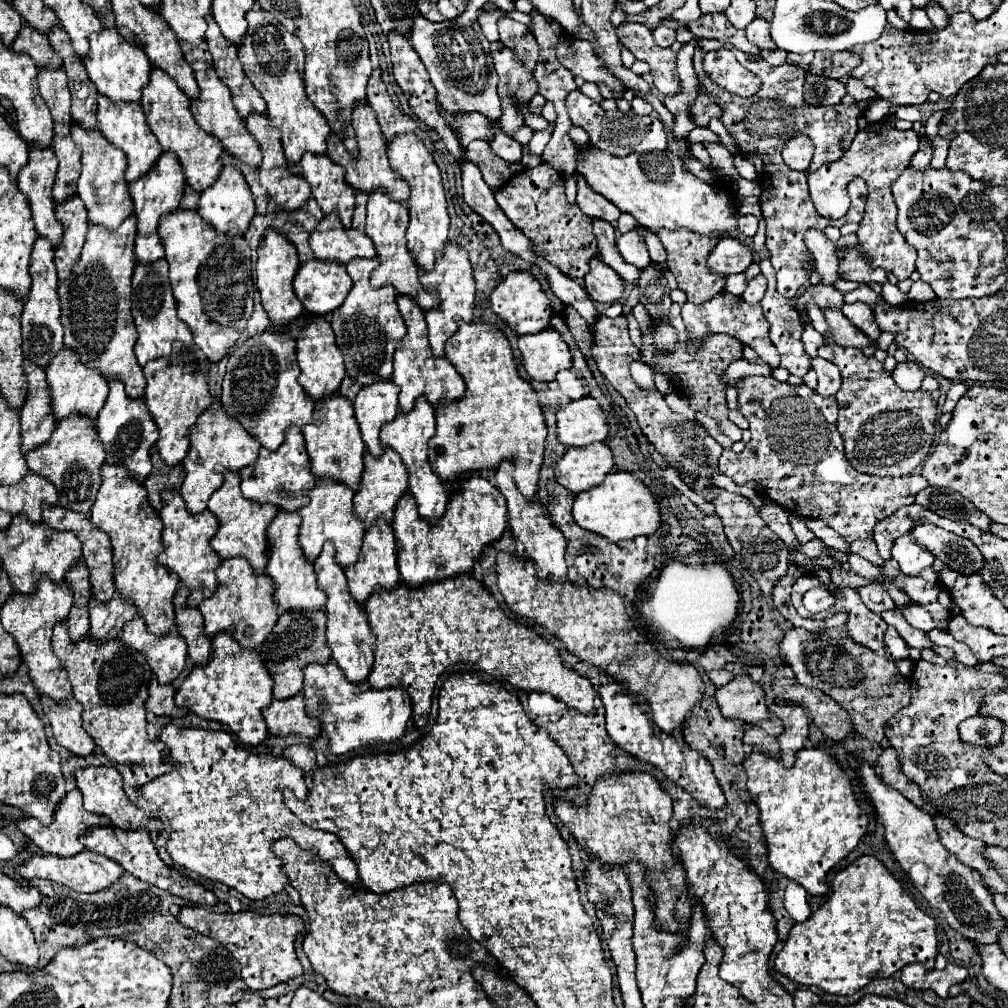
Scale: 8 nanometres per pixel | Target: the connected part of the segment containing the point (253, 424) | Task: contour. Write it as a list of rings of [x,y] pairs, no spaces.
[[[271,330],[255,334],[229,356],[221,396],[223,410],[235,416],[245,430],[261,442],[261,446],[277,450],[285,440],[285,430],[289,426],[305,426],[311,422],[313,400],[303,392],[297,378],[299,366],[295,338],[291,334],[273,334]]]

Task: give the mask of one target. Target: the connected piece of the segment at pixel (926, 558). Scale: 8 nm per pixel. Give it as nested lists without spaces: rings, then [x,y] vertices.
[[[909,534],[893,544],[893,558],[899,562],[901,572],[907,576],[917,576],[935,560],[933,554],[929,554],[929,550],[925,550],[923,546],[917,546],[917,542],[909,538]]]

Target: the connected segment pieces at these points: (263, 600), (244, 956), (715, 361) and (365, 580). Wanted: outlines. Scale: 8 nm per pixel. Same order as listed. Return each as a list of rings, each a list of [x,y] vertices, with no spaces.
[[[227,558],[217,568],[219,588],[211,598],[205,598],[199,604],[199,610],[205,618],[205,634],[215,636],[217,632],[235,628],[235,638],[245,648],[257,648],[263,644],[263,640],[273,630],[279,612],[277,602],[273,602],[273,582],[269,582],[269,576],[265,572],[253,574],[253,568],[245,558]]]
[[[183,906],[179,922],[203,936],[219,940],[243,966],[243,980],[251,990],[271,988],[279,982],[291,980],[303,974],[303,966],[295,954],[295,936],[305,928],[305,922],[297,914],[257,914],[251,910],[239,912],[211,912],[205,908]]]
[[[637,304],[633,308],[633,316],[637,318],[639,326],[641,326],[641,332],[643,332],[643,348],[641,348],[641,360],[645,364],[651,364],[651,366],[659,366],[663,370],[663,374],[667,374],[675,388],[687,396],[687,400],[691,402],[691,408],[697,410],[697,414],[709,414],[711,418],[715,418],[719,422],[719,430],[723,434],[727,434],[731,440],[741,440],[741,434],[743,430],[737,428],[733,422],[729,422],[727,414],[729,414],[729,408],[727,408],[727,398],[725,398],[725,388],[727,384],[721,380],[723,372],[727,370],[727,366],[739,358],[743,358],[743,344],[737,340],[737,338],[731,338],[731,336],[725,336],[725,334],[715,334],[715,336],[709,336],[705,342],[703,342],[703,348],[697,352],[697,354],[687,354],[685,350],[685,344],[687,344],[687,332],[685,332],[685,324],[681,320],[681,306],[679,304],[671,304],[671,314],[669,314],[669,320],[671,324],[675,326],[675,332],[677,332],[677,348],[671,352],[671,354],[661,354],[653,348],[653,318],[649,316],[649,312],[645,310],[643,304]]]
[[[377,522],[377,526],[373,526],[373,530],[367,530],[363,536],[363,546],[359,552],[359,560],[345,568],[347,580],[349,580],[349,590],[353,594],[353,598],[357,602],[365,602],[369,598],[369,594],[381,586],[381,588],[393,588],[399,584],[401,576],[397,570],[397,544],[395,544],[395,534],[391,526],[385,526],[385,522]]]

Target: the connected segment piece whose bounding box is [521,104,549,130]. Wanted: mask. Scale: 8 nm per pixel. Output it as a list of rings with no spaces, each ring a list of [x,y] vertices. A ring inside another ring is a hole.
[[[527,104],[521,106],[521,108],[523,108],[523,114],[525,114],[525,124],[527,124],[529,128],[533,128],[533,130],[543,130],[543,128],[549,126],[543,116],[537,116],[537,114],[531,114],[531,112],[529,112],[529,106],[527,106]]]

